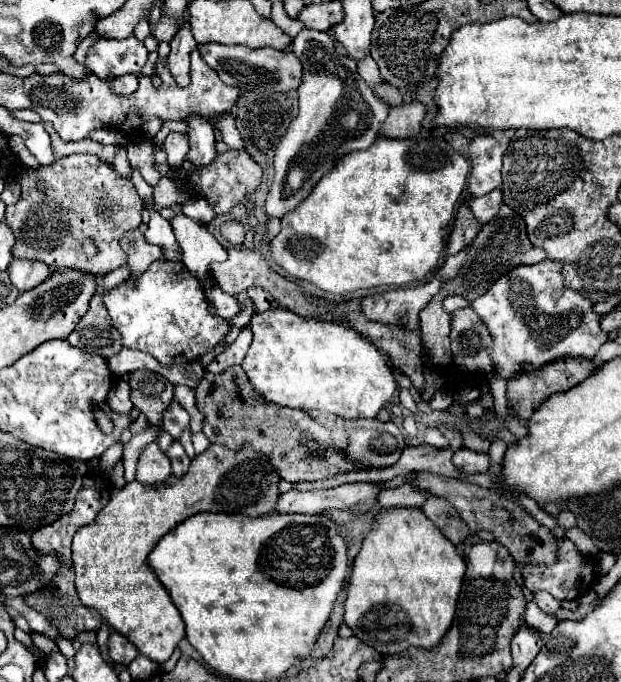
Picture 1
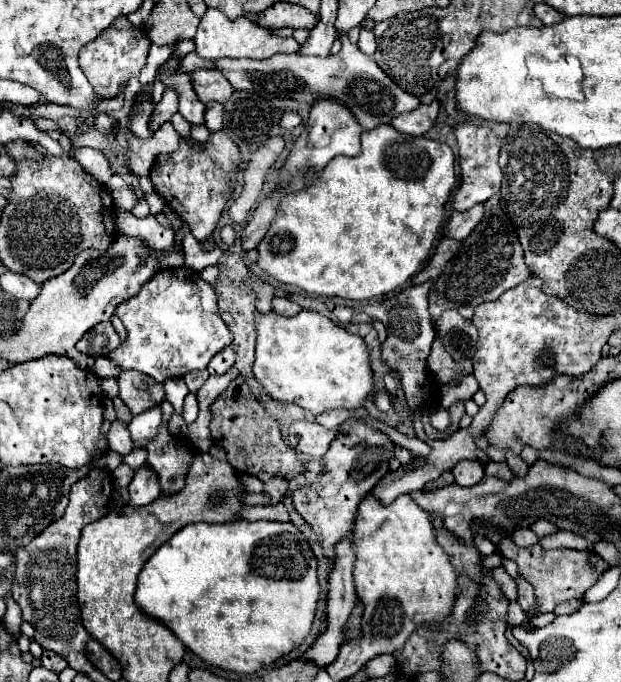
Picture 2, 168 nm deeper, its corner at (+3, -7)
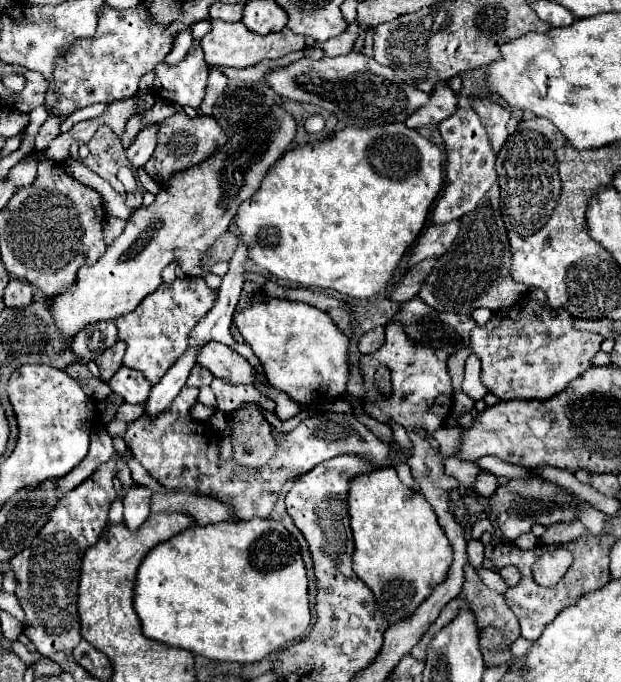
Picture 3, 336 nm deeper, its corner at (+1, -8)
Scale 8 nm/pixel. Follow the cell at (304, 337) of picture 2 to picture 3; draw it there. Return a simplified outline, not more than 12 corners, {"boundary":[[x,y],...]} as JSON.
{"boundary":[[253,296],[235,314],[271,388],[347,396],[349,338],[319,308]]}

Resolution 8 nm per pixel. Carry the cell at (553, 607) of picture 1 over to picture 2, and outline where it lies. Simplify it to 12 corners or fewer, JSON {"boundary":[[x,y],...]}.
{"boundary":[[521,575],[517,583],[517,601],[521,609],[535,607],[535,593],[531,583],[523,581]]}

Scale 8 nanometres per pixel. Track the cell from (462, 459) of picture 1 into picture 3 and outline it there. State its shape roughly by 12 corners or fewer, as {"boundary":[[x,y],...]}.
{"boundary":[[481,470],[475,478],[475,490],[481,496],[491,496],[497,478]]}

